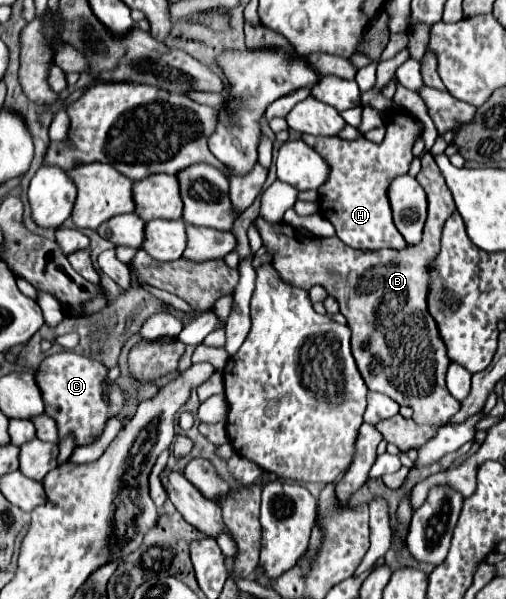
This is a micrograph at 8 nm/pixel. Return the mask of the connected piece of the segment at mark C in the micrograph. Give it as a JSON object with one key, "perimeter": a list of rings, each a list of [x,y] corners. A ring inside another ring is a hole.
{"perimeter":[[[73,351],[55,353],[55,355],[49,355],[41,361],[35,379],[37,379],[41,393],[43,393],[45,413],[57,421],[61,439],[67,433],[75,433],[77,445],[93,443],[95,437],[101,435],[105,421],[111,415],[117,415],[119,409],[127,403],[129,395],[113,385],[109,385],[109,405],[103,401],[101,383],[105,379],[105,375],[107,375],[107,369],[99,361],[93,361],[91,357],[77,355]]]}

